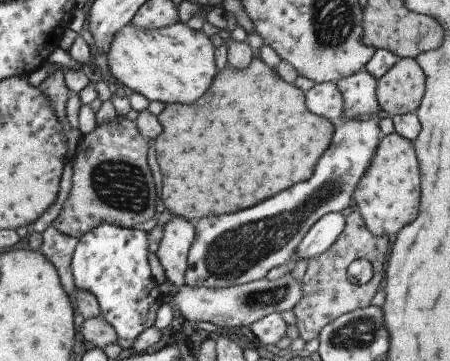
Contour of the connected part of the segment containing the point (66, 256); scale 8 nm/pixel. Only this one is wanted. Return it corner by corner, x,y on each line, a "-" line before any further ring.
53,225
42,232
40,251
55,265
63,288
70,295
76,290
72,256
79,239
59,232

